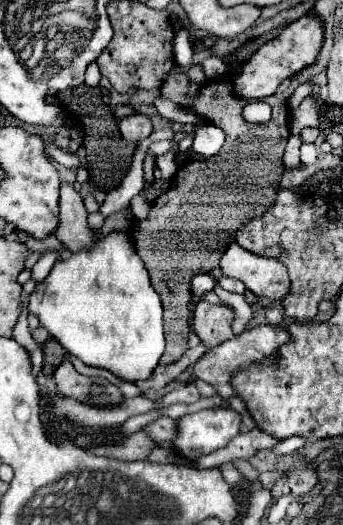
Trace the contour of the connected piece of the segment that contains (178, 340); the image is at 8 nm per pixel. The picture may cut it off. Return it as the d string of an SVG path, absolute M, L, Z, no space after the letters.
M171 72L163 86L161 86L161 94L181 106L189 106L200 116L225 130L226 138L221 152L217 156L213 156L211 160L191 160L185 162L177 176L171 180L171 188L159 196L153 206L151 212L145 220L135 220L135 224L131 226L131 236L135 240L135 250L139 254L139 258L143 260L149 276L151 276L151 286L155 288L155 292L161 296L163 302L163 322L165 322L165 340L167 340L167 348L163 352L161 362L171 362L171 360L179 360L181 354L187 350L187 336L189 336L189 328L191 328L191 278L197 274L207 274L219 268L219 258L223 256L223 250L227 250L227 246L235 240L235 234L239 228L243 228L249 220L261 216L267 212L267 208L275 202L277 198L277 190L279 190L279 180L283 174L283 152L285 152L285 144L289 138L289 110L287 110L287 98L291 94L273 94L269 98L265 98L265 102L273 108L271 120L267 124L249 124L243 120L241 110L247 104L247 100L239 100L231 94L231 82L221 80L221 82L211 82L207 86L201 88L201 94L191 102L185 92L187 92L187 84L189 78L183 72Z

